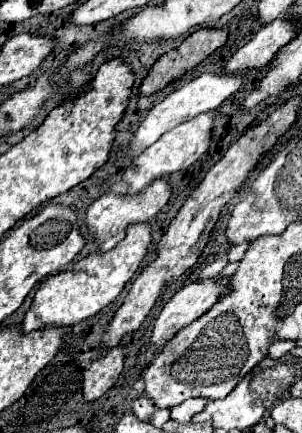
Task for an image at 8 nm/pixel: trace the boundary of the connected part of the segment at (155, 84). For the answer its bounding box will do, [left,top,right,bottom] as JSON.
[140,29,228,95]

